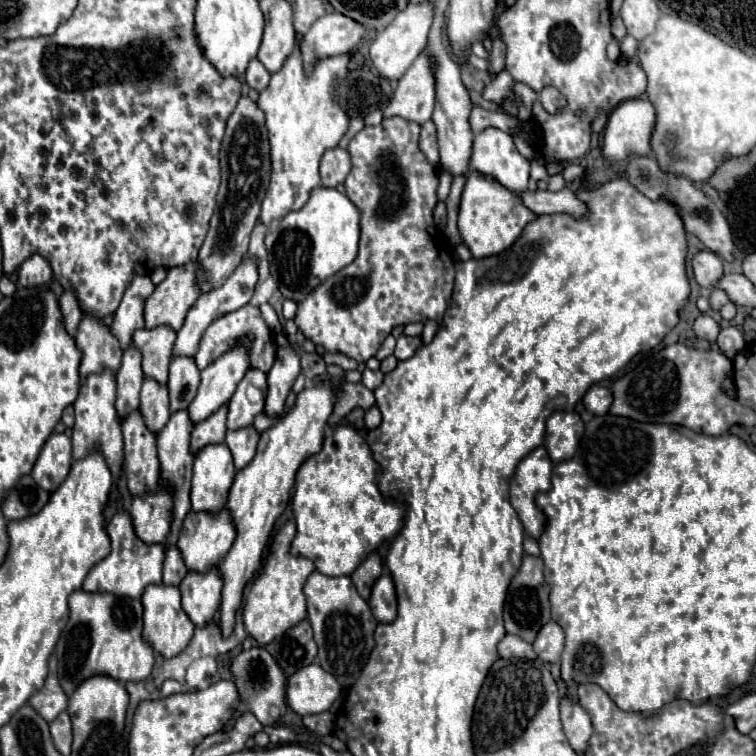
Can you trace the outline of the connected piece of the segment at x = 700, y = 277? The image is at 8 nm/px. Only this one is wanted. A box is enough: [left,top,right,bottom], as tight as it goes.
[692,250,724,290]

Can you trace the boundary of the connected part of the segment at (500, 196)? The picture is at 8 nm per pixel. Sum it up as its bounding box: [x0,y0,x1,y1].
[458,172,536,258]

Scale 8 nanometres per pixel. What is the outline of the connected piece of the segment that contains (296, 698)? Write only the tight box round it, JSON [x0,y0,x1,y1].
[286,662,342,716]

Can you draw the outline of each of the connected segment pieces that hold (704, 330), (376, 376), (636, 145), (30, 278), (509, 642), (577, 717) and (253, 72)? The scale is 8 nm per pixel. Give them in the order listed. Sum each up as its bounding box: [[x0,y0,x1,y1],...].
[[694,314,720,344],[362,370,384,390],[600,100,656,162],[18,254,54,286],[498,634,536,660],[560,698,592,754],[246,60,270,92]]

